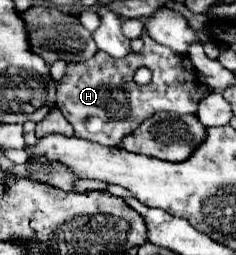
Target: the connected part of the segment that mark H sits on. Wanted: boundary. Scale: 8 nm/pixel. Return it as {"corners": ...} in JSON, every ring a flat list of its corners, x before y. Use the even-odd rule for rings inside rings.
{"corners":[[152,44,138,54,132,52,126,58,112,58,110,54,98,52,90,60,68,64,64,78,56,84,56,106,74,126,78,138,118,148,126,136,156,112,194,114,198,104,190,96,198,84,198,72,190,58,158,44],[140,66,146,66,152,72,152,80,146,86,134,82,134,72]]}

